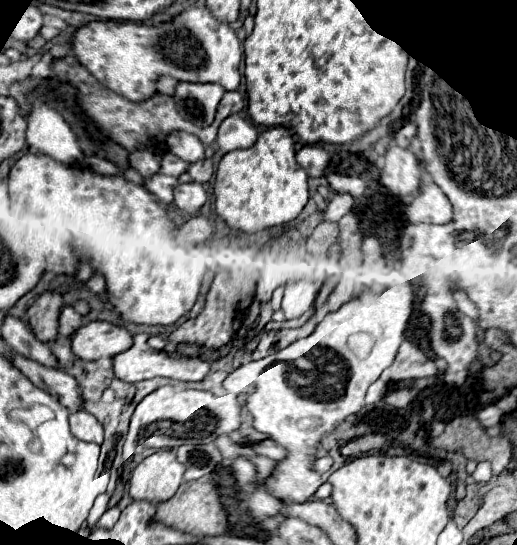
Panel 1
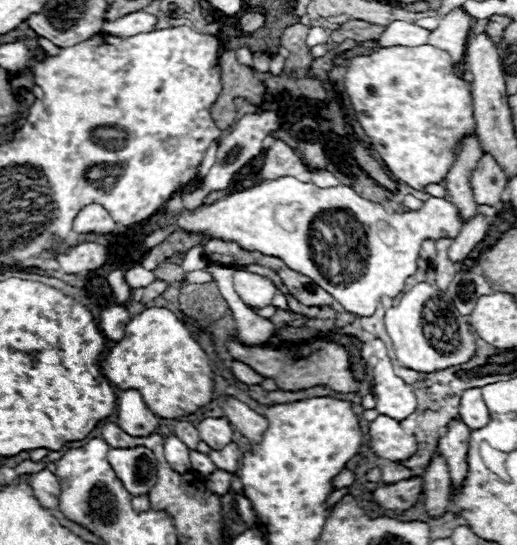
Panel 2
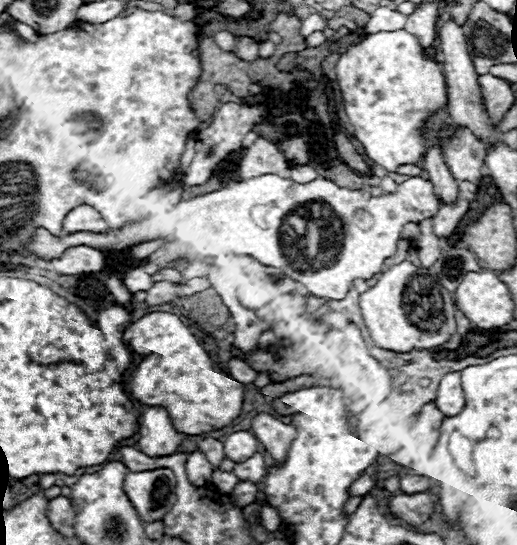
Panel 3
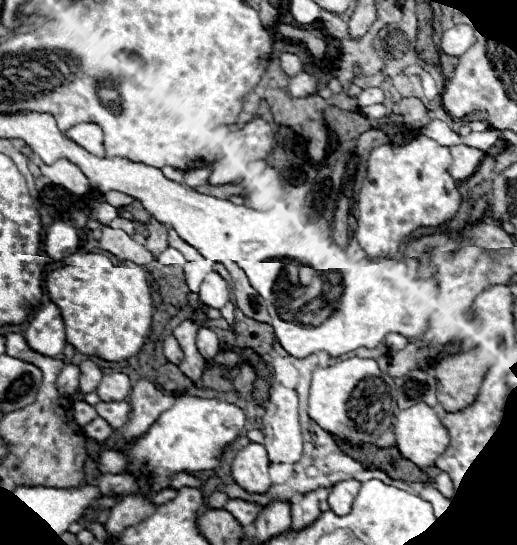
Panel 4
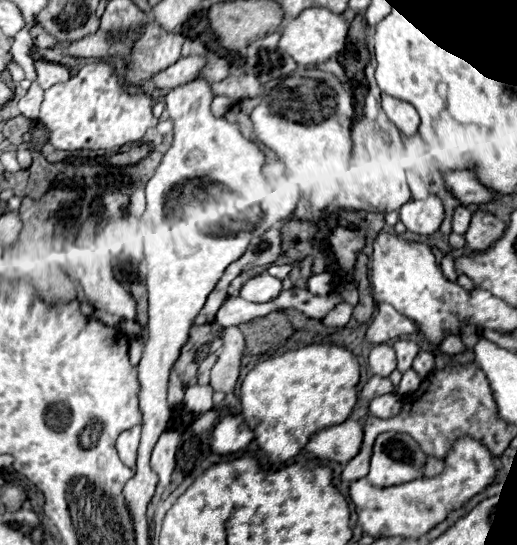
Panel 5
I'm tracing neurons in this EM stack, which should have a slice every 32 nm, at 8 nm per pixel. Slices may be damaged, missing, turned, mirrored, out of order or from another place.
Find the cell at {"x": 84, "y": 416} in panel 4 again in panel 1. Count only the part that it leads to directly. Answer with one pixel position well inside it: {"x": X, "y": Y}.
{"x": 173, "y": 166}

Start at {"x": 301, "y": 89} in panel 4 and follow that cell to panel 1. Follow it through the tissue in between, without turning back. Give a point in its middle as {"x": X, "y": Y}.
{"x": 506, "y": 402}

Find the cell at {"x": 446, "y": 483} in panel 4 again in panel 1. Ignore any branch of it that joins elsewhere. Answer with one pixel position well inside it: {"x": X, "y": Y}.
{"x": 108, "y": 519}

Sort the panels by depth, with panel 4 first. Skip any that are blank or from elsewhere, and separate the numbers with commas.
4, 5, 3, 2, 1

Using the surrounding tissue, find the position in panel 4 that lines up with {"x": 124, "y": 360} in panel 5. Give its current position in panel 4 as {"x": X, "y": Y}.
{"x": 171, "y": 161}

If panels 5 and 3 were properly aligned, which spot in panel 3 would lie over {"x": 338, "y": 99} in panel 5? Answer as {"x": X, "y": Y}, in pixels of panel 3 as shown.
{"x": 433, "y": 332}

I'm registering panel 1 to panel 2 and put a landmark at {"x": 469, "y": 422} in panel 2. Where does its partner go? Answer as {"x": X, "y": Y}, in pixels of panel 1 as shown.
{"x": 78, "y": 416}

